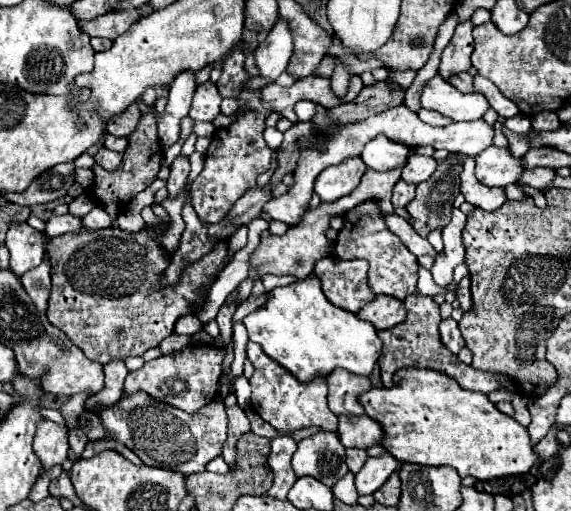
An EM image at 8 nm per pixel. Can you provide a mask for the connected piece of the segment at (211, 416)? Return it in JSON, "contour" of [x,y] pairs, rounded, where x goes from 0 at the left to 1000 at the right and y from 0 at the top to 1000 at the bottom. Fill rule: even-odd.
{"contour":[[[252,767],[217,775],[200,795],[182,798],[175,806],[175,822],[193,845],[193,857],[221,869],[252,908],[319,924],[322,932],[361,920],[361,908],[389,888],[399,841],[399,818],[389,787],[371,787],[354,802],[329,810],[294,791],[270,787],[270,779]]]}

